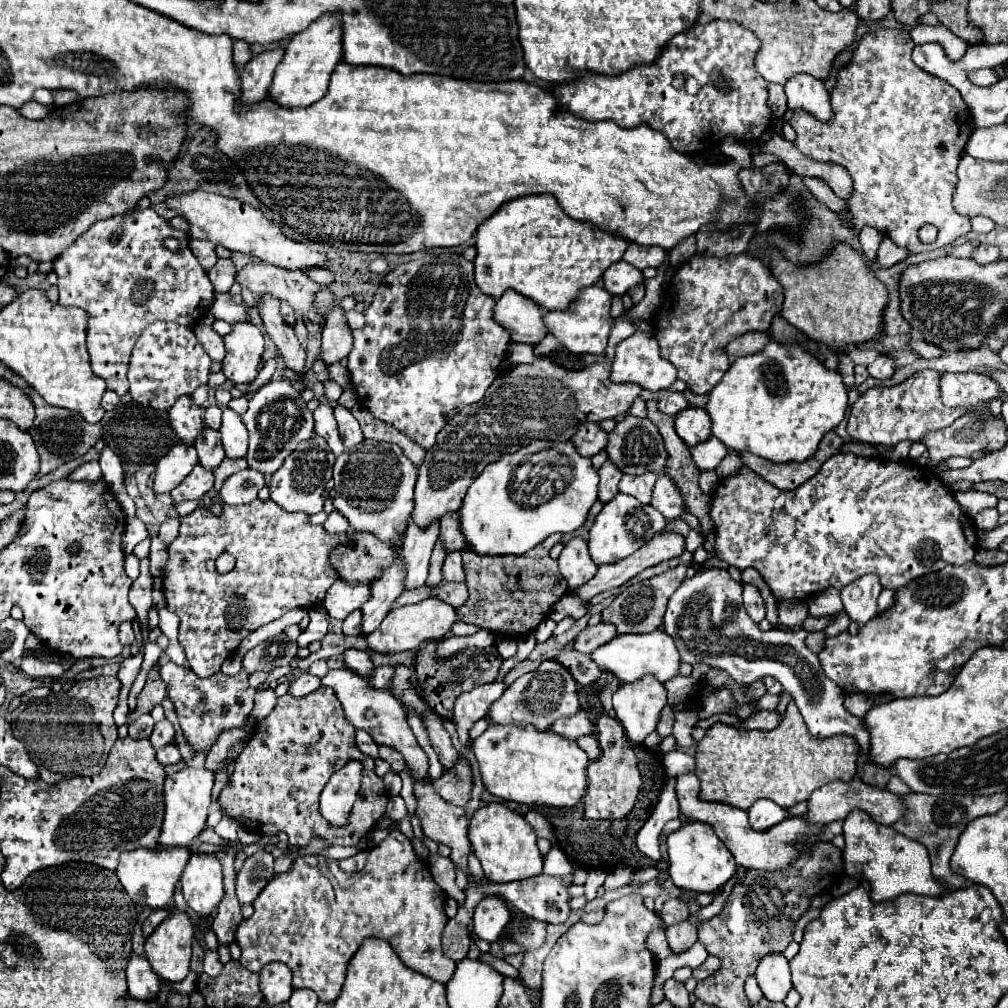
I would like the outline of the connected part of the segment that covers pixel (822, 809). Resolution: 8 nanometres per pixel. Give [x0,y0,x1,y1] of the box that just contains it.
[804,778,902,826]

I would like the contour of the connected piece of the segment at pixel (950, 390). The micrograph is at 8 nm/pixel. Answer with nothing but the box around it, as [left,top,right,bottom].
[940,374,998,408]

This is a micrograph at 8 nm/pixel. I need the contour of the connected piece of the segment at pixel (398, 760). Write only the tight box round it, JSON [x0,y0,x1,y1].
[380,746,402,774]

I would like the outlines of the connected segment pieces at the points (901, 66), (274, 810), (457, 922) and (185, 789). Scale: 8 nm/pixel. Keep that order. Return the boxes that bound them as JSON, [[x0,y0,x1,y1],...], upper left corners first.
[[790,30,972,254],[220,686,388,848],[442,890,482,960],[158,768,214,848]]

